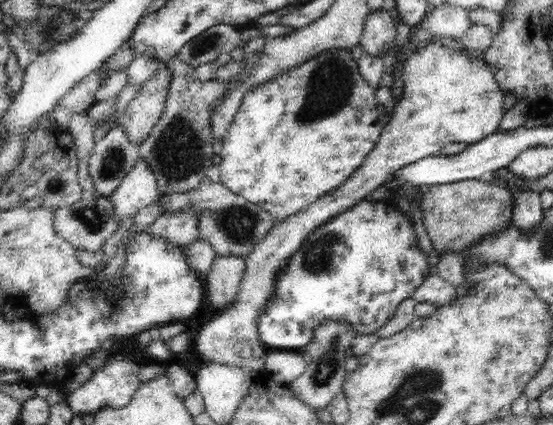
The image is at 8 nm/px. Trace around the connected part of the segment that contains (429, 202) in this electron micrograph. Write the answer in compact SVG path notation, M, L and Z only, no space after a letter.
M464 179L454 183L443 183L431 185L421 199L422 223L426 233L432 241L433 249L439 255L451 251L461 254L470 244L479 242L482 238L503 230L511 223L511 209L514 207L511 199L511 191L506 189L502 183L486 182L480 179Z

